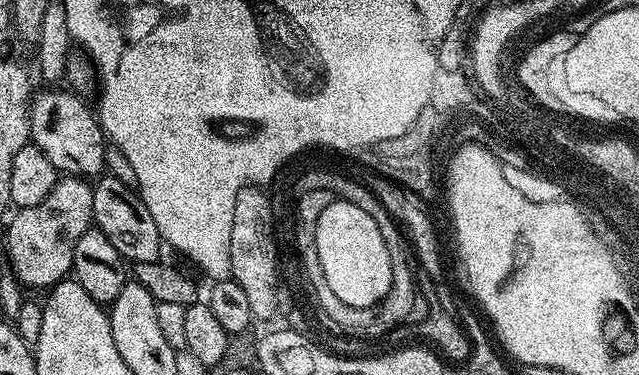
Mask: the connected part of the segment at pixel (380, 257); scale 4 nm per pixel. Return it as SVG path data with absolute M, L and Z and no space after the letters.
M335 200L332 204L324 206L324 212L316 222L316 252L320 256L320 268L324 268L324 280L328 280L328 288L336 292L338 299L349 306L375 306L386 295L389 286L395 283L388 247L380 236L377 222L352 203Z

